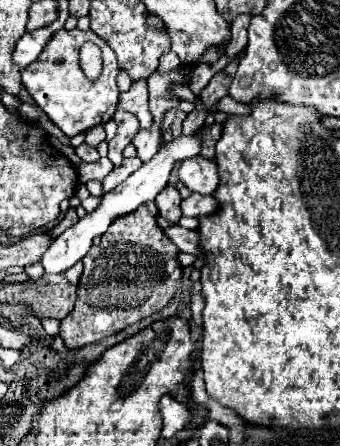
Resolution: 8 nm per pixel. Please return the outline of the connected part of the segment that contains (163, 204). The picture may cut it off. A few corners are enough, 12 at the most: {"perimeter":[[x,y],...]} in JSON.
{"perimeter":[[178,188],[156,196],[160,216],[172,224],[182,216]]}

